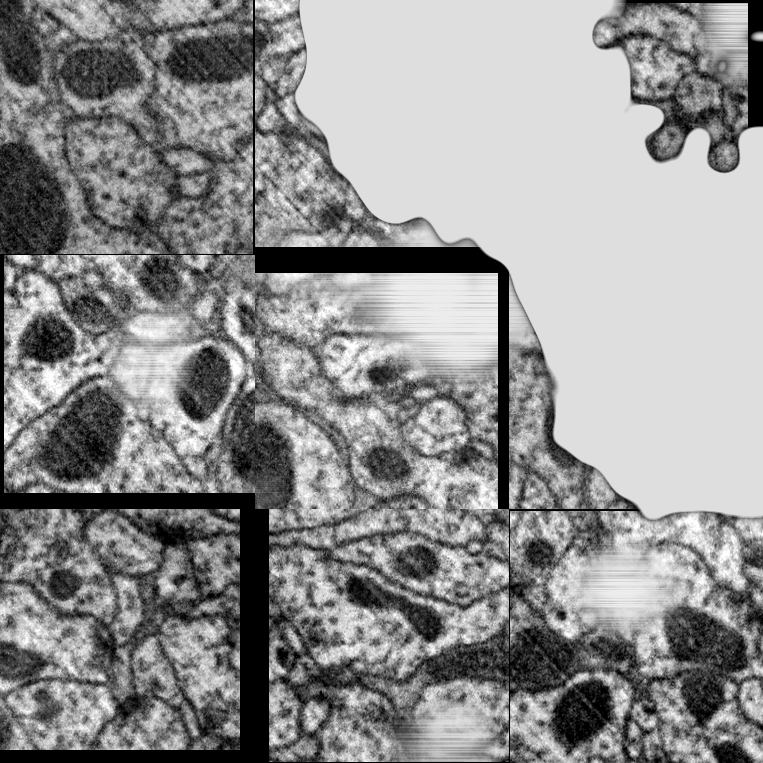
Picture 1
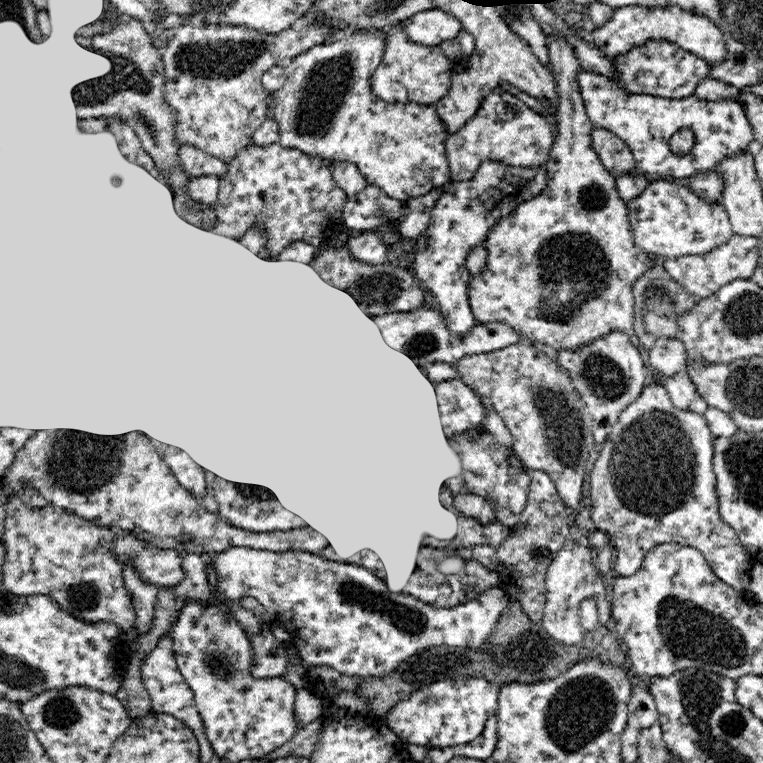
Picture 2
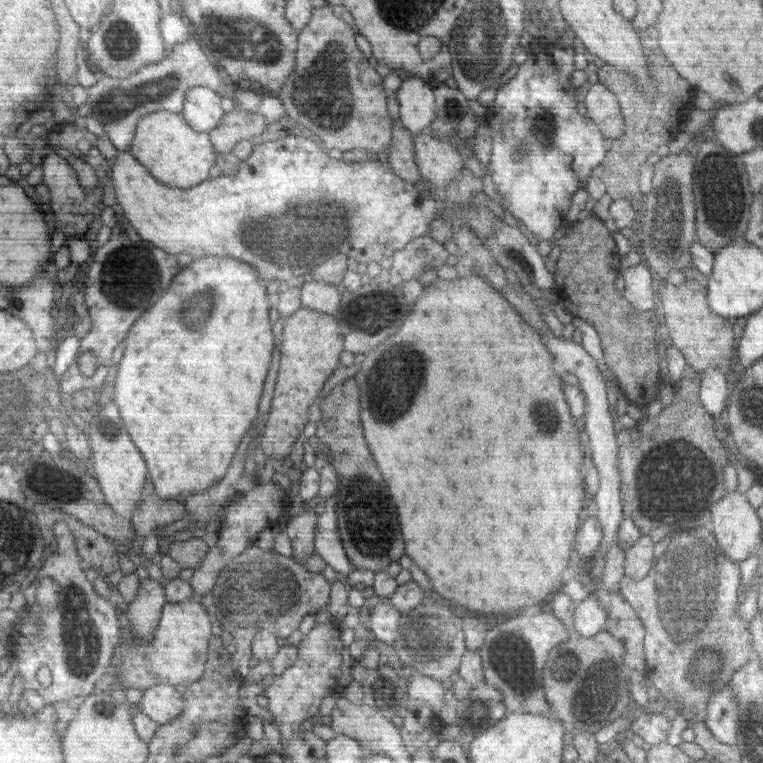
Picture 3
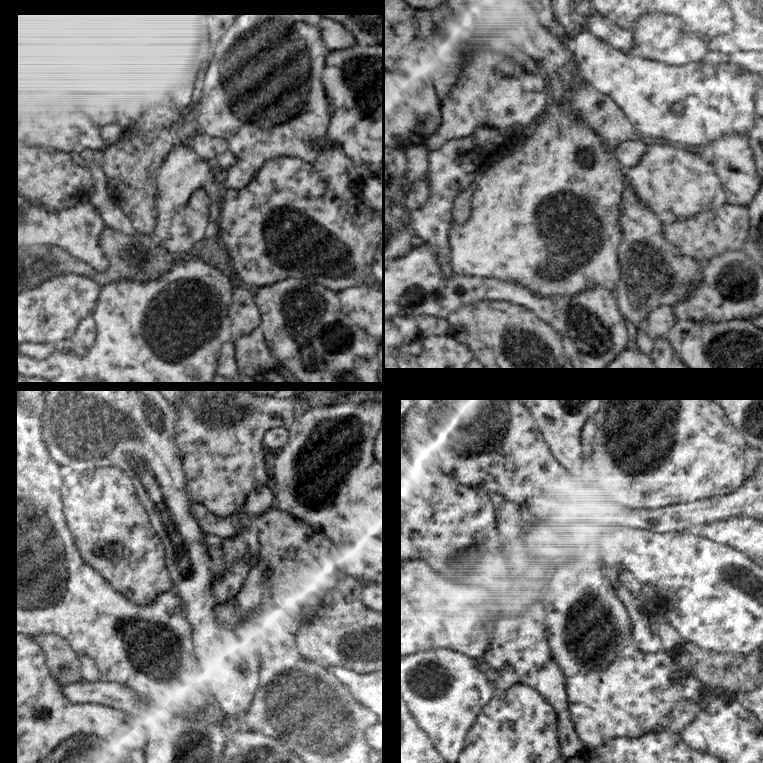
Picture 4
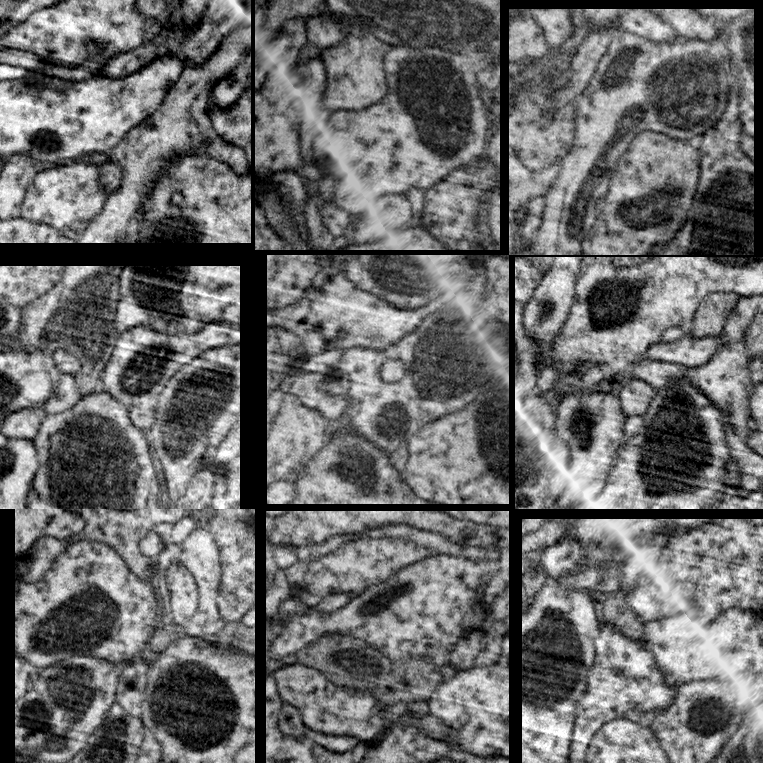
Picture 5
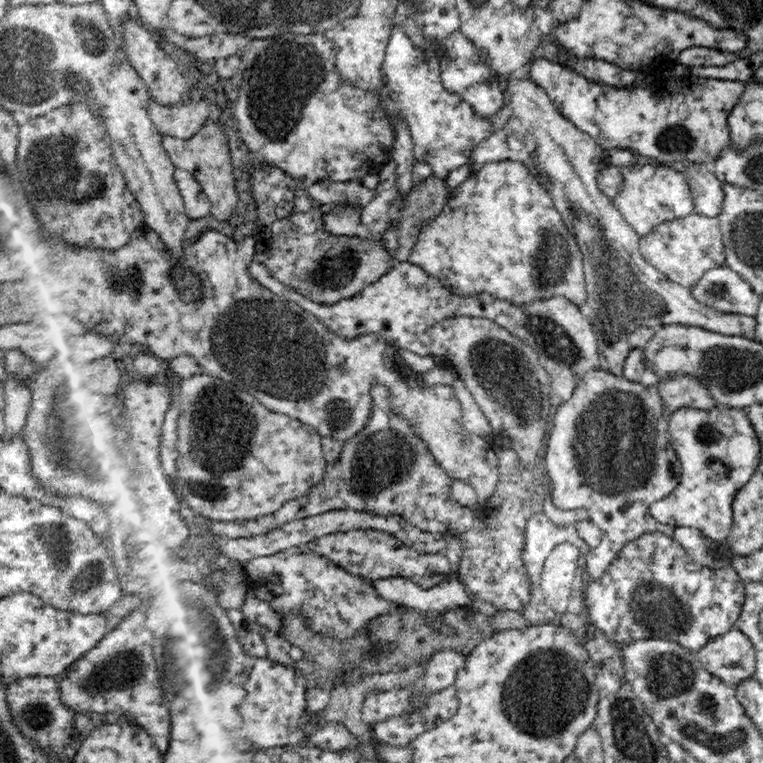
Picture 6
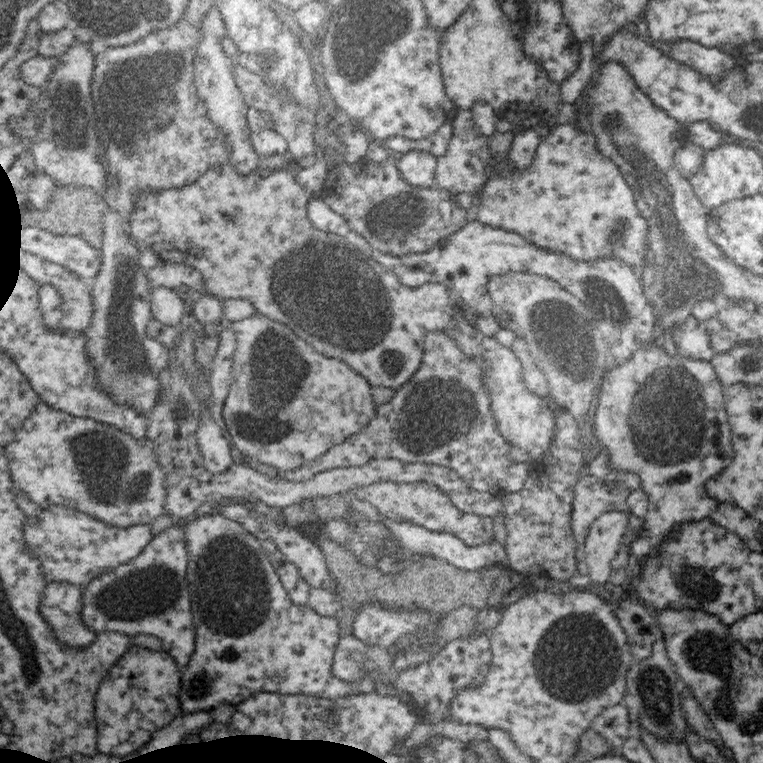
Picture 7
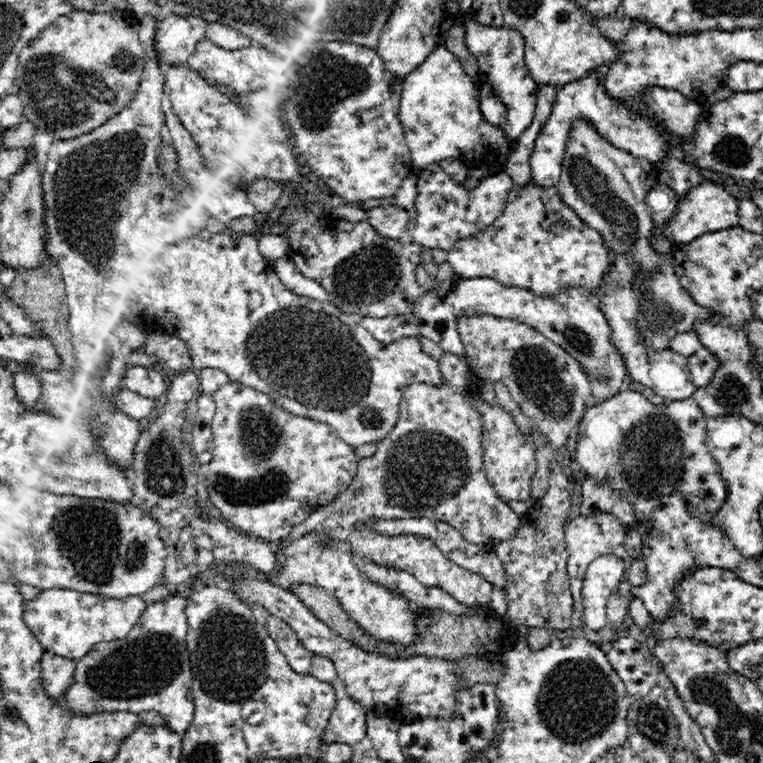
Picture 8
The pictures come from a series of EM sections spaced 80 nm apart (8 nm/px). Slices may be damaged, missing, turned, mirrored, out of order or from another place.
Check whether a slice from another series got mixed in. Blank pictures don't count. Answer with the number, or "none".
3

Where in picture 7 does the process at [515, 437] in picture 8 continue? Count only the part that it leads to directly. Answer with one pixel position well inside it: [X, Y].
[249, 234]

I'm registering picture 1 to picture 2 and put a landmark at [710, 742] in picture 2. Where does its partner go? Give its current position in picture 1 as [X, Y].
[711, 743]

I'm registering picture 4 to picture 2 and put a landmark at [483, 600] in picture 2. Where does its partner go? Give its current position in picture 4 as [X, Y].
[92, 202]

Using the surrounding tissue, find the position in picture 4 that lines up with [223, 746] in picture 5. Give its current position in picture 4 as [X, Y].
[149, 359]

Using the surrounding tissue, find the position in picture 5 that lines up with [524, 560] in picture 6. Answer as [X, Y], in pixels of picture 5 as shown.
[214, 571]

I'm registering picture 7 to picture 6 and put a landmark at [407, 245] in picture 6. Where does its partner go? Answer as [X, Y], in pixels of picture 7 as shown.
[477, 202]

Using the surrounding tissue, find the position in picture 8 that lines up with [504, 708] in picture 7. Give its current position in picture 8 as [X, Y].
[509, 758]

